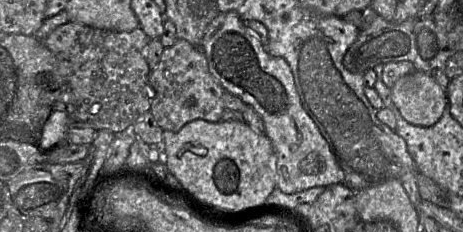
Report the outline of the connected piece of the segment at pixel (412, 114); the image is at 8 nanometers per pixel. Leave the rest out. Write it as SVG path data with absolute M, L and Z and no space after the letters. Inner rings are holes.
M415 70L404 75L390 90L402 117L413 125L434 125L447 107L446 90L428 72Z

